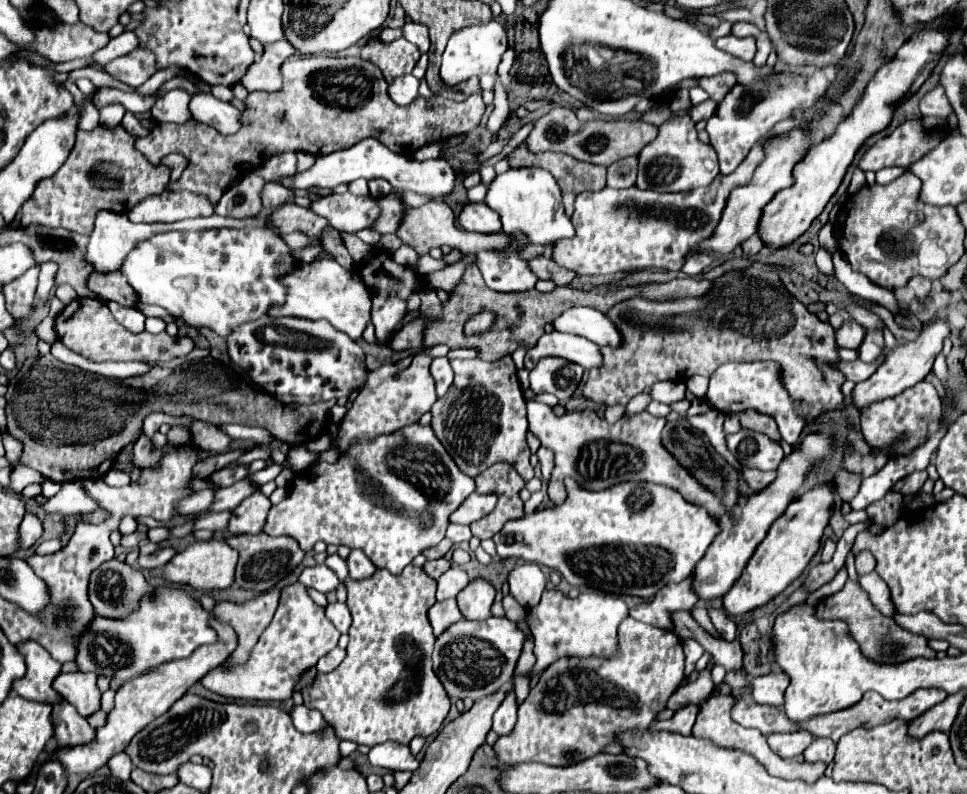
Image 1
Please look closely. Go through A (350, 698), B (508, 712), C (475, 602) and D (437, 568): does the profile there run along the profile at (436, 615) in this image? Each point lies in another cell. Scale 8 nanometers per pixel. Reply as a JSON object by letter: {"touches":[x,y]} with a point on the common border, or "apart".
{"A":{"touches":[429,619]},"B":"apart","C":{"touches":[458,608]},"D":"apart"}

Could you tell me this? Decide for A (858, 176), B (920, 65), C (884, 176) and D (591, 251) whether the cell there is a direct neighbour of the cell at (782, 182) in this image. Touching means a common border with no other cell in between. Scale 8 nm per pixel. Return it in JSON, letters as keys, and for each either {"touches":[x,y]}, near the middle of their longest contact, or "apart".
{"A":"apart","B":{"touches":[780,189]},"C":"apart","D":{"touches":[726,202]}}

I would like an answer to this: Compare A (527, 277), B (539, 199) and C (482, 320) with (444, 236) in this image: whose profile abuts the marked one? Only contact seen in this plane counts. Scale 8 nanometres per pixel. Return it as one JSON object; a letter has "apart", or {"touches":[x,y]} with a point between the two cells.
{"A":{"touches":[496,250]},"B":{"touches":[506,234]},"C":"apart"}

